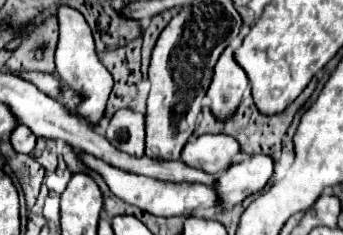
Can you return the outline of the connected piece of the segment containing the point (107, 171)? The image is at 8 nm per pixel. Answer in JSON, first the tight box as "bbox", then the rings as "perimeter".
{"bbox":[76,152,218,216],"perimeter":[[[76,152],[76,156],[94,172],[98,172],[104,182],[108,184],[108,188],[124,202],[138,206],[144,212],[150,212],[154,216],[182,216],[186,214],[186,210],[202,210],[202,208],[214,208],[218,204],[216,198],[216,190],[212,186],[206,184],[174,184],[174,182],[162,182],[162,180],[154,180],[148,176],[138,176],[138,174],[130,174],[124,170],[118,170],[116,166],[110,166],[104,160],[98,160],[86,152]]]}

